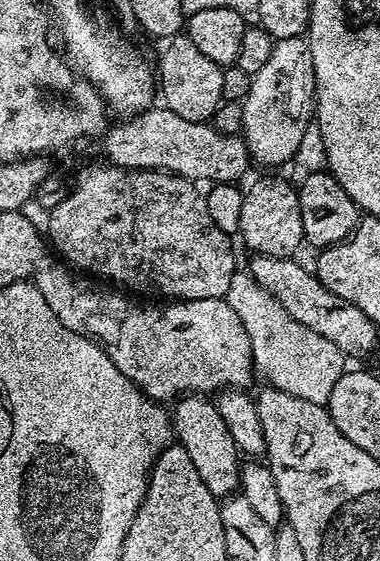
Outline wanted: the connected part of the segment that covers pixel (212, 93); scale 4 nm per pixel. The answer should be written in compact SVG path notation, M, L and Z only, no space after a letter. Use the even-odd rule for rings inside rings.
M185 33L173 35L161 47L158 67L156 63L156 79L160 84L160 99L163 99L164 107L187 121L205 123L213 120L216 109L224 101L223 64L204 57L204 53L196 49L196 44Z

